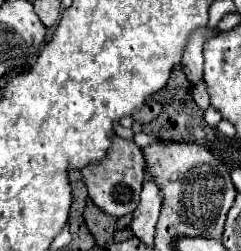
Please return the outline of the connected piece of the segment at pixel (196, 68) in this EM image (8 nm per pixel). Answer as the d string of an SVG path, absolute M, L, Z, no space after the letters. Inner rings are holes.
M198 28L198 30L190 36L190 40L188 40L188 44L186 44L182 64L184 64L184 72L186 72L188 80L194 82L194 84L202 78L202 66L204 66L202 46L204 46L204 42L206 42L208 38L212 38L214 34L216 34L216 30L210 30L210 32L208 32L206 28Z

